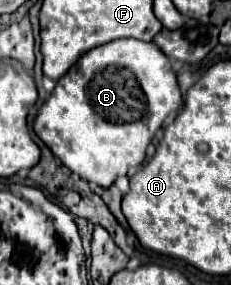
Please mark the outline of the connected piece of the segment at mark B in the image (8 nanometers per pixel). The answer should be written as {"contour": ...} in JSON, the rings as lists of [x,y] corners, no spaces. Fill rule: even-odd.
{"contour":[[[134,38],[112,40],[82,54],[78,62],[58,80],[54,92],[34,118],[34,132],[70,172],[78,174],[86,182],[110,188],[118,176],[126,176],[128,170],[138,168],[144,162],[146,148],[150,146],[156,130],[172,110],[180,108],[180,104],[182,94],[176,74],[170,60],[156,44]]]}

